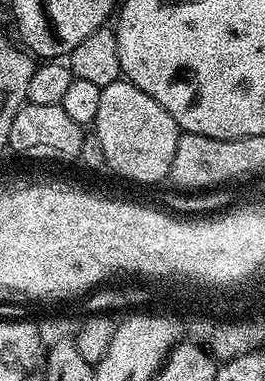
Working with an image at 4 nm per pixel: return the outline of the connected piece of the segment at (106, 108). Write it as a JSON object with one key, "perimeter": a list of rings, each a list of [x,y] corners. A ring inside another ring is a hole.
{"perimeter":[[[119,78],[102,88],[100,110],[96,110],[92,132],[100,138],[100,143],[104,146],[104,158],[109,171],[114,171],[126,180],[135,180],[138,184],[154,184],[157,180],[165,181],[169,177],[172,158],[176,154],[176,142],[180,135],[178,124],[172,118],[172,114],[168,114],[168,110],[160,106],[160,102],[144,94],[144,90],[140,90],[129,80]]]}

